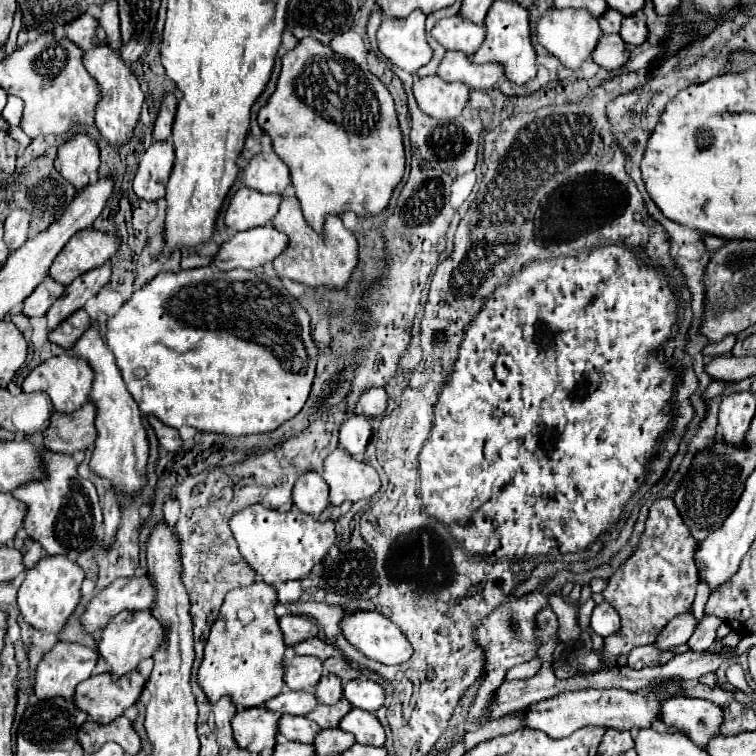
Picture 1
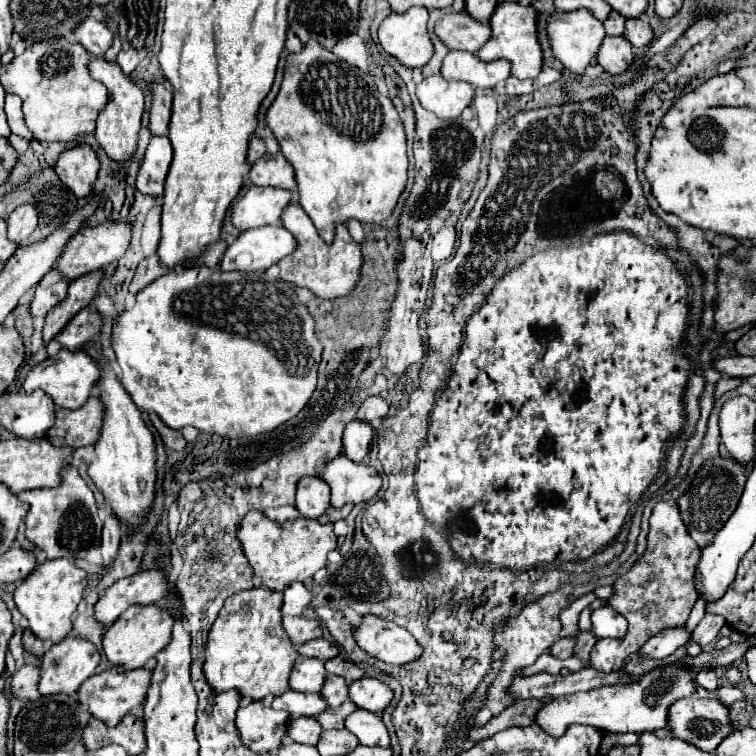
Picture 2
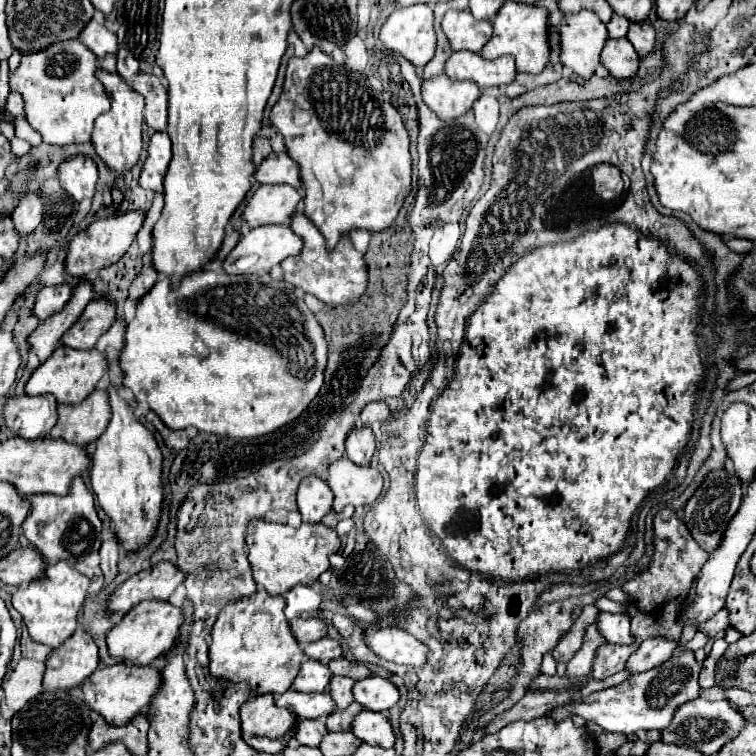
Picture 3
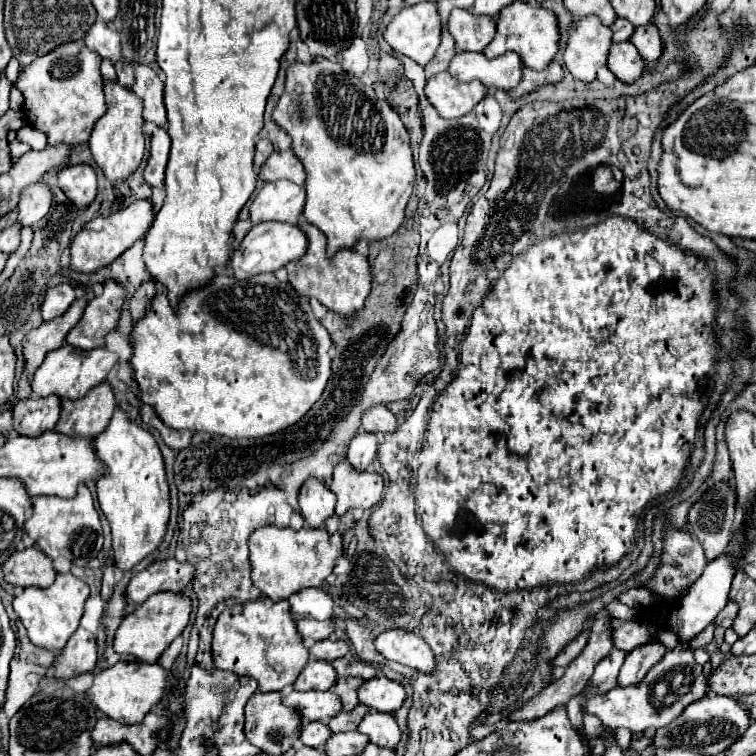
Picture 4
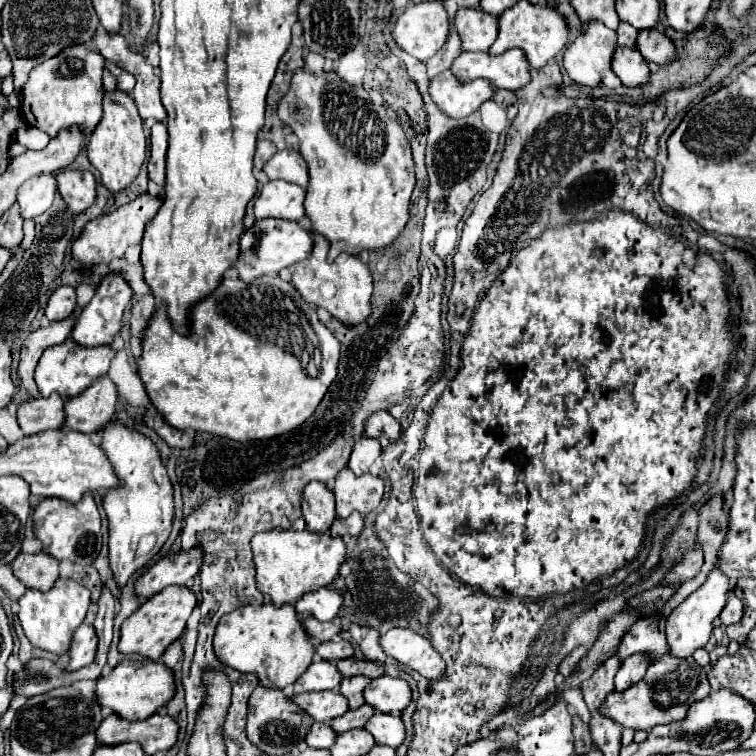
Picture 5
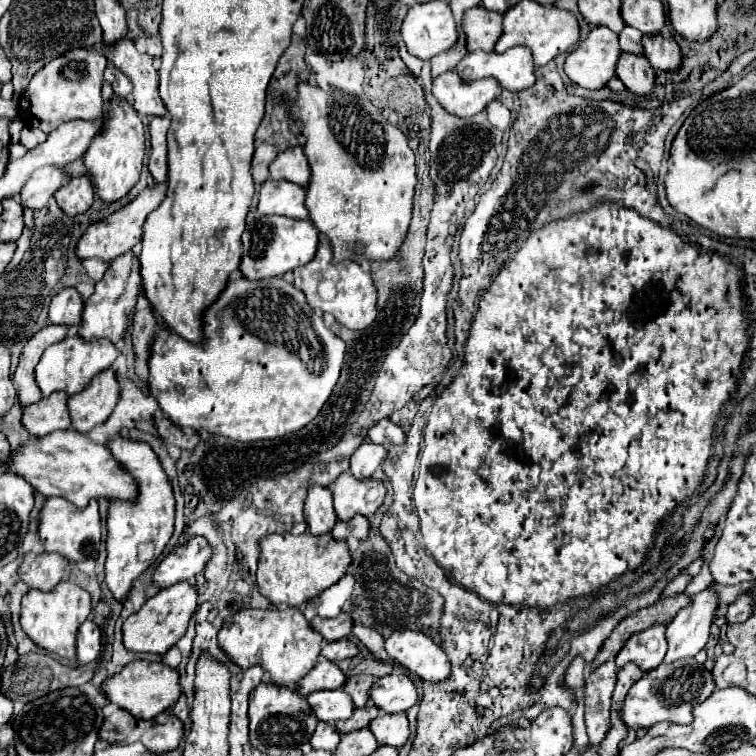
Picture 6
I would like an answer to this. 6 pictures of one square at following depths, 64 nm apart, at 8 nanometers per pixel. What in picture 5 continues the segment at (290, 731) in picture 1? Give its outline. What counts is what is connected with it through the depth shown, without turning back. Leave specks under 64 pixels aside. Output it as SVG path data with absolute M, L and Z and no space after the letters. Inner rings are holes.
M314 722L306 734L306 744L310 748L328 748L332 746L332 742L336 740L336 732L328 726L328 724L322 724L322 722Z

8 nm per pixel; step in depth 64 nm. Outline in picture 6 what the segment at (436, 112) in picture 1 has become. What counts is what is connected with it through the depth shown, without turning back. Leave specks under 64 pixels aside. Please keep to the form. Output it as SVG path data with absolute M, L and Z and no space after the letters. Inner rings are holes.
M444 72L432 82L434 98L446 112L458 118L470 118L482 112L488 102L500 96L500 92L500 84L494 78L464 82L456 72Z

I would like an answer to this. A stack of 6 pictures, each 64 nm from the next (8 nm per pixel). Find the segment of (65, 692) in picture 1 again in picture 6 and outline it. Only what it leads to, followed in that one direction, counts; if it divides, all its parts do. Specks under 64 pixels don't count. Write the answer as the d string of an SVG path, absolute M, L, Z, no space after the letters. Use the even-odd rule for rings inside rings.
M86 620L80 626L78 636L76 636L76 660L78 660L78 664L84 666L84 664L94 662L98 658L100 650L102 650L102 632L92 620Z

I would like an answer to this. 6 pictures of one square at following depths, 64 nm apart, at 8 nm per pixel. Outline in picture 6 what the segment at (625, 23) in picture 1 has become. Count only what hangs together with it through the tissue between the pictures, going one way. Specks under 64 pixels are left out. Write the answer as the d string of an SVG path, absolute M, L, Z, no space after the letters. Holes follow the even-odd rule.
M644 34L642 48L642 54L654 70L674 70L680 66L680 48L672 38L664 38L662 34Z

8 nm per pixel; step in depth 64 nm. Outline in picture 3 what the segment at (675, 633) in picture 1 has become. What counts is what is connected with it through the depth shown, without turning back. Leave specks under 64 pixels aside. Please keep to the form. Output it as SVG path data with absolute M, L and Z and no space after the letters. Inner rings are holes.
M648 638L648 640L644 640L640 644L640 648L636 650L636 654L632 654L628 658L626 666L628 666L628 670L632 670L632 674L640 674L644 670L650 670L654 666L660 666L668 658L672 658L676 646L678 646L678 640Z

